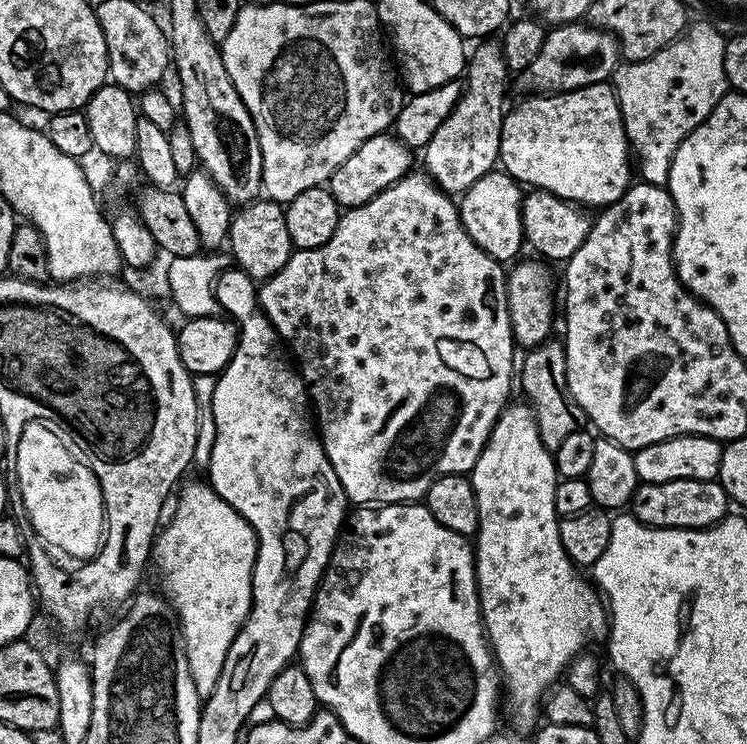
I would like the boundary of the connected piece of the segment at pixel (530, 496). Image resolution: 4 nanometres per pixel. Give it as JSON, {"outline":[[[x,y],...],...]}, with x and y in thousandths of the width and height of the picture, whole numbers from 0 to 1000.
{"outline":[[[681,542],[675,552],[669,555],[669,560],[664,563],[664,571],[659,575],[656,589],[651,594],[640,621],[631,632],[629,644],[632,647],[632,657],[637,665],[637,673],[640,675],[640,707],[635,722],[635,746],[637,750],[637,786],[643,800],[643,824],[648,832],[648,847],[653,856],[659,880],[669,899],[672,919],[677,926],[677,952],[680,946],[681,954],[685,956],[688,972],[707,978],[716,970],[718,962],[720,968],[720,953],[724,950],[731,931],[756,907],[766,886],[783,875],[788,870],[787,864],[791,860],[801,859],[803,853],[805,859],[810,853],[811,845],[817,839],[817,828],[811,821],[810,808],[806,805],[805,797],[795,789],[794,781],[763,751],[758,745],[758,739],[752,739],[752,723],[747,723],[750,700],[742,685],[742,659],[747,644],[744,620],[740,609],[735,608],[720,583],[720,573],[711,548],[707,547],[705,542],[695,542]]]}

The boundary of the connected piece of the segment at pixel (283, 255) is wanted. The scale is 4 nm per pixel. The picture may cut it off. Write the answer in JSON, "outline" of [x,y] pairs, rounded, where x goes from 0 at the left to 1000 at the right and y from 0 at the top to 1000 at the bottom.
{"outline":[[[344,266],[312,284],[303,328],[315,359],[324,362],[337,376],[352,379],[372,368],[372,363],[383,358],[392,341],[394,329],[388,320],[388,309],[383,304],[380,281],[382,276],[367,269]]]}

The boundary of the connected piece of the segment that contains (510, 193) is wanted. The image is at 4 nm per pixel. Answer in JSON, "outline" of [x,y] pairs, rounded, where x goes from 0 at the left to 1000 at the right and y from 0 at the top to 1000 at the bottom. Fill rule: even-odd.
{"outline":[[[660,228],[640,239],[635,250],[629,250],[613,263],[618,304],[629,315],[629,320],[635,320],[640,332],[651,336],[651,341],[656,341],[656,347],[661,347],[672,358],[689,351],[697,343],[695,339],[703,337],[704,333],[699,304],[701,261],[703,254],[696,243],[673,228]]]}

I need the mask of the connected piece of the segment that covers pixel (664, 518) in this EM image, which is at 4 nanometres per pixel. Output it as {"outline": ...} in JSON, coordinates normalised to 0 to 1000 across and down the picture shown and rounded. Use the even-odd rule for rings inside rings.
{"outline":[[[963,644],[857,649],[849,659],[843,692],[871,710],[949,710],[976,692],[977,673]]]}

